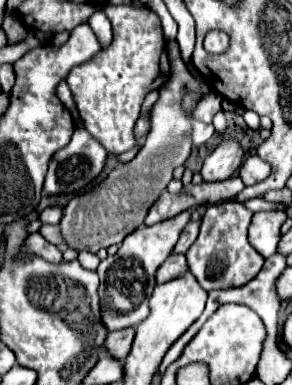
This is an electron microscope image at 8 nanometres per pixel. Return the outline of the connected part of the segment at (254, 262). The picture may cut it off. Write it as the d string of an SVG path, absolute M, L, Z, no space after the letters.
M234 200L218 202L206 208L204 220L200 224L200 236L186 254L190 272L198 278L206 292L214 288L234 288L246 284L264 266L264 256L248 242L248 226L252 216L254 212Z

